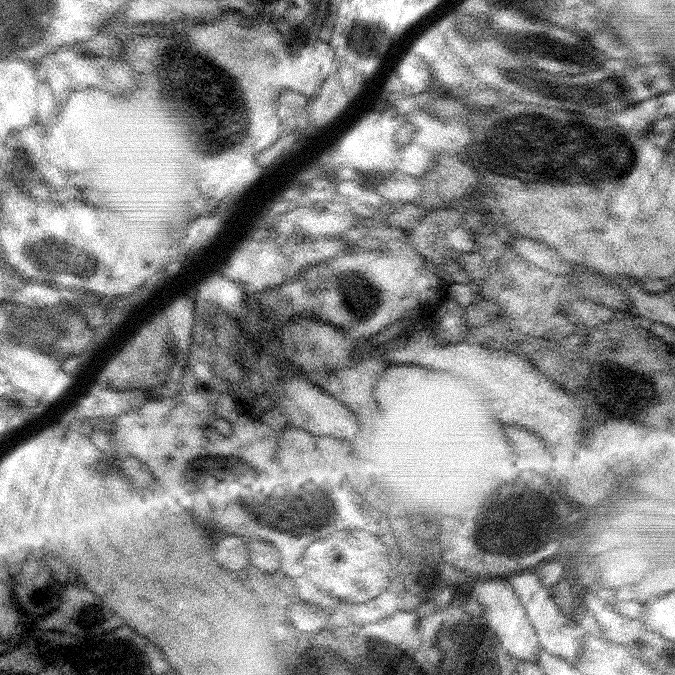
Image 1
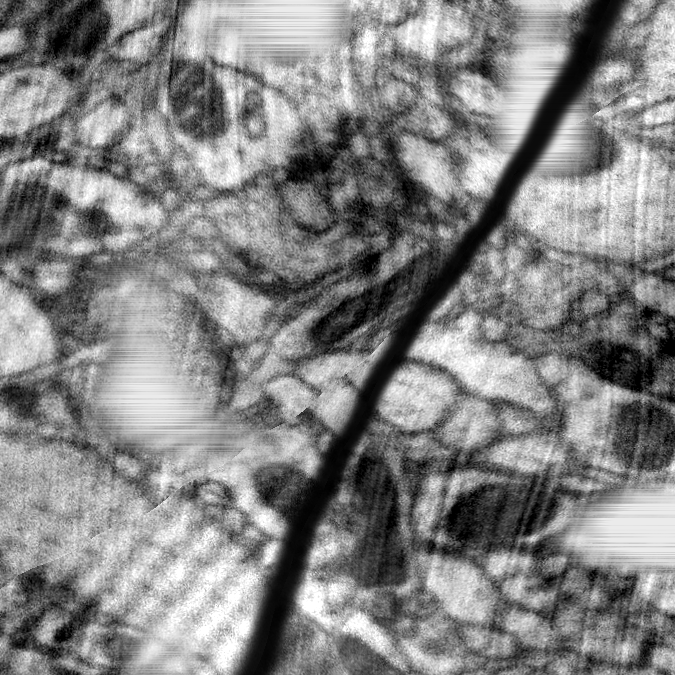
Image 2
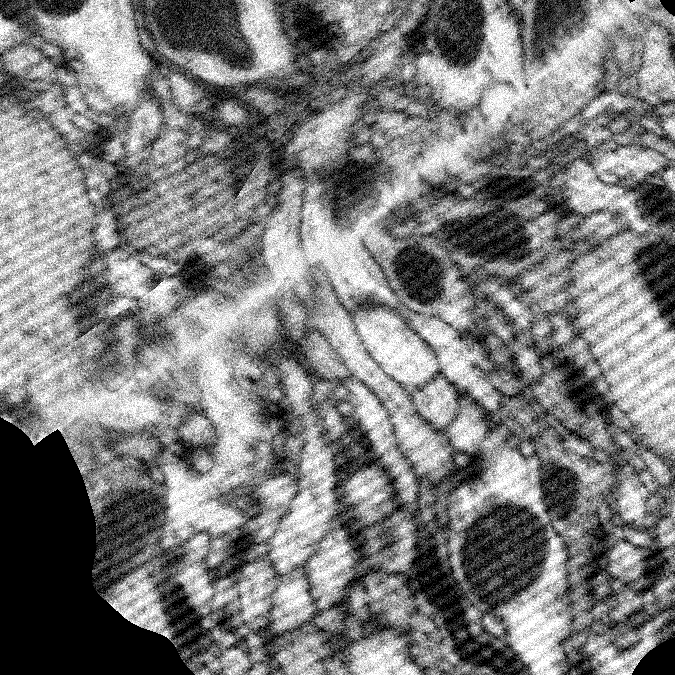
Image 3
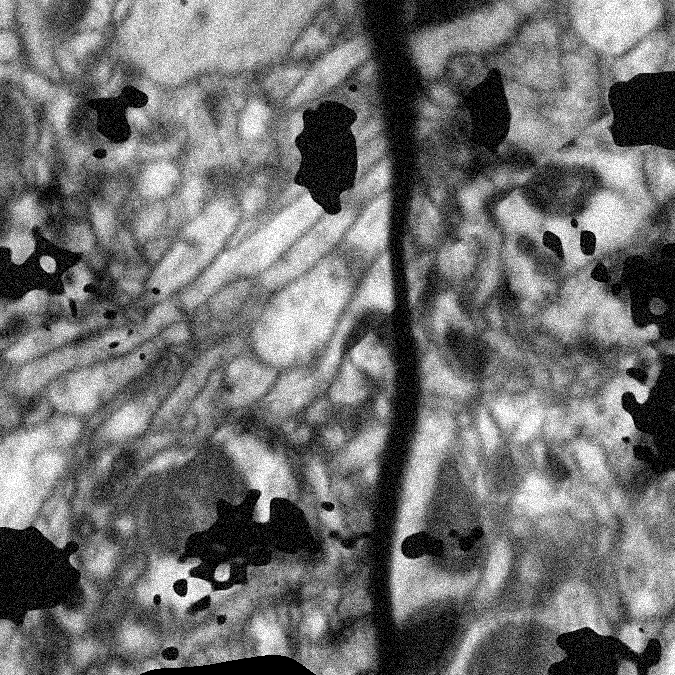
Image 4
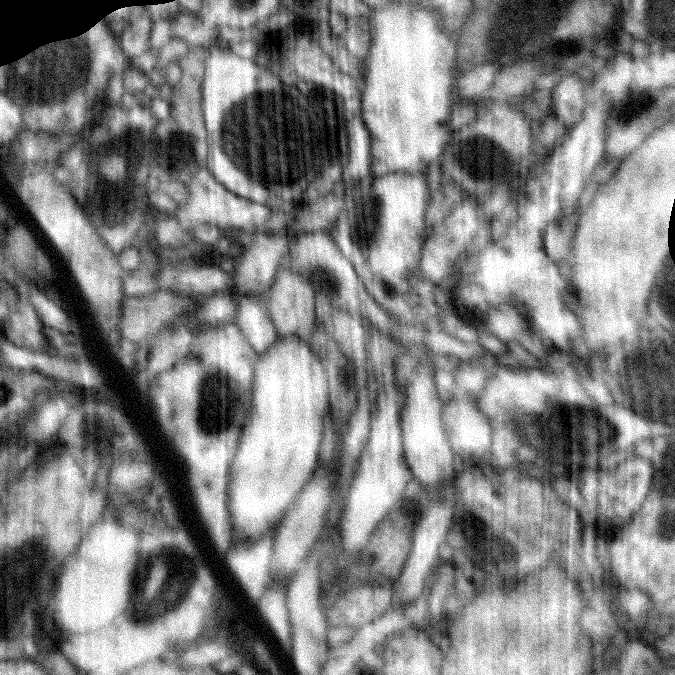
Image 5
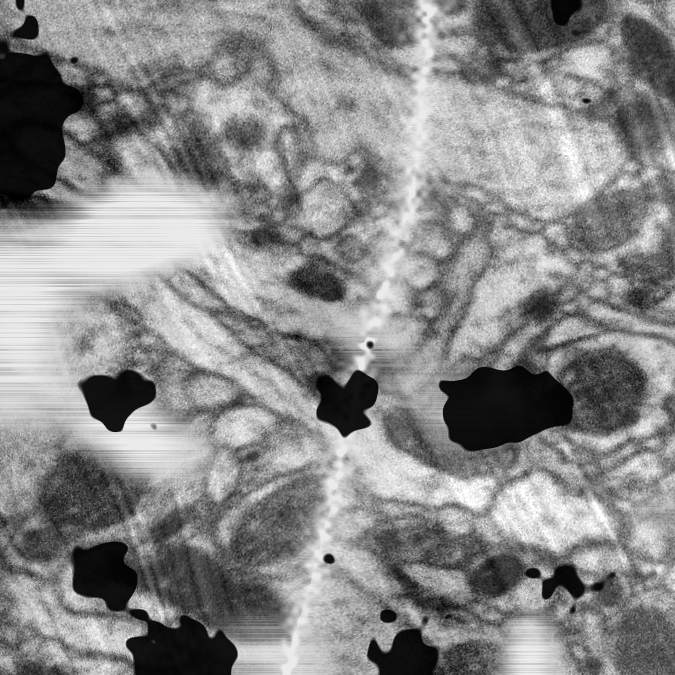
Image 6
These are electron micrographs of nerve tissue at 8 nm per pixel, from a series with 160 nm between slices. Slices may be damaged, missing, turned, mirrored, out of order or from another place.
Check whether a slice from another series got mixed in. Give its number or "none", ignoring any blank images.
none

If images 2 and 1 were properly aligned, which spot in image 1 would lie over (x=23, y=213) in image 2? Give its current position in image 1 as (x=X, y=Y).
(x=17, y=251)

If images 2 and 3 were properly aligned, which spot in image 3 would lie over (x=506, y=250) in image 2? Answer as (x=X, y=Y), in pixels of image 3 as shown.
(x=553, y=330)

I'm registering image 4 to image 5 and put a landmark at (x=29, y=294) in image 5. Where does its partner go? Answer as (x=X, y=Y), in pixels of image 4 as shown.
(x=483, y=504)

